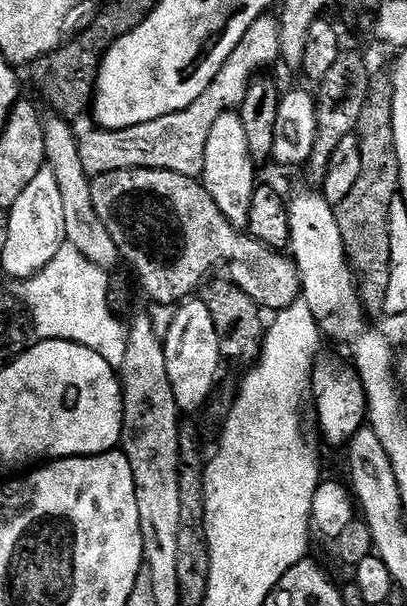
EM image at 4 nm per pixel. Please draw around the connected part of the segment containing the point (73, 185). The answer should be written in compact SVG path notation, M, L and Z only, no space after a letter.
M52 115L43 121L45 128L45 148L48 169L56 176L56 182L60 184L60 197L64 203L64 232L66 240L84 256L88 257L92 263L105 270L112 270L120 262L120 253L112 240L111 233L107 226L96 216L95 205L92 204L91 177L84 172L83 164L80 161L78 140L79 135L74 134L67 119Z

